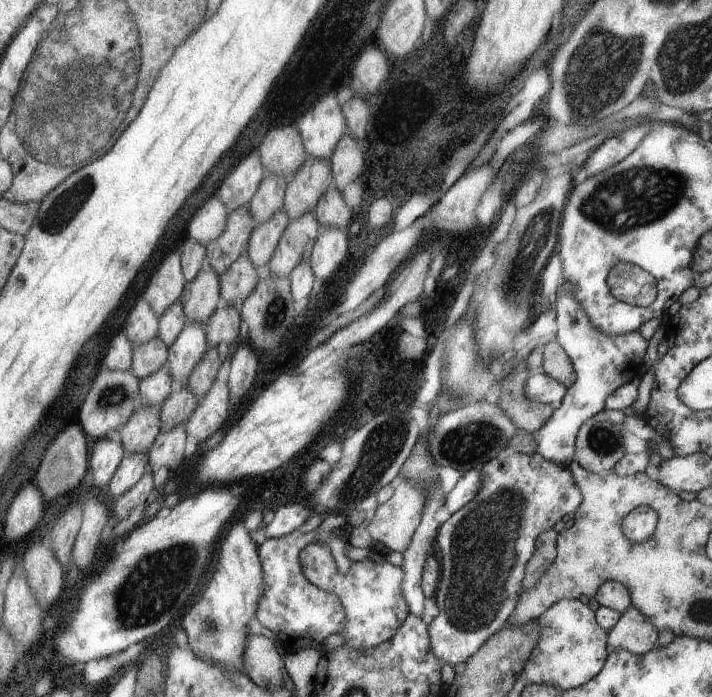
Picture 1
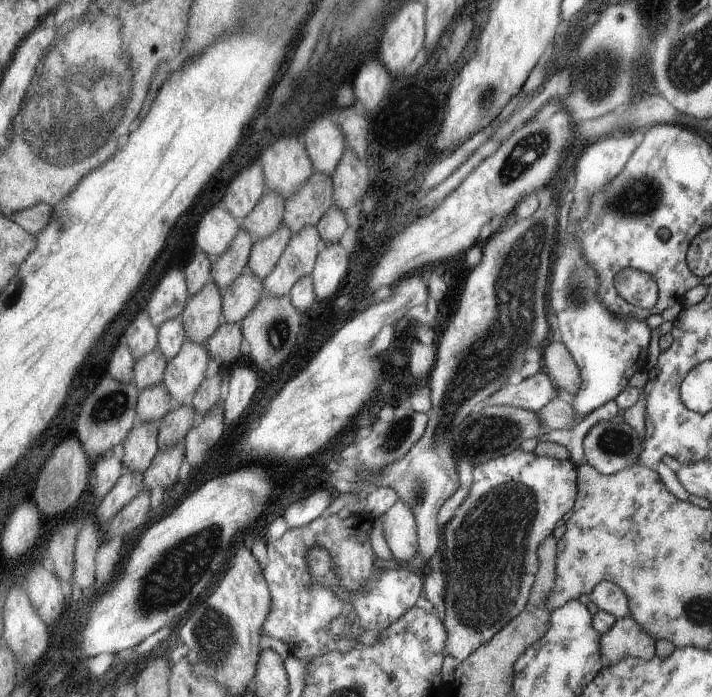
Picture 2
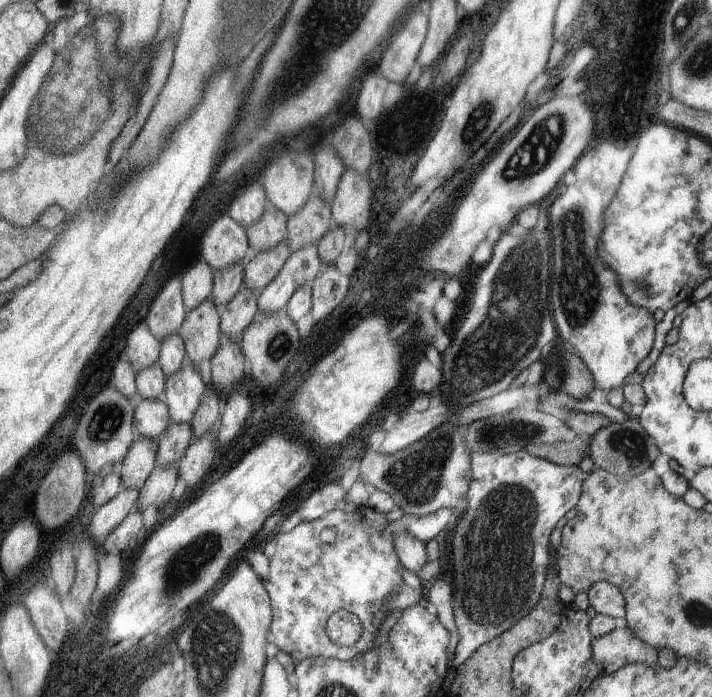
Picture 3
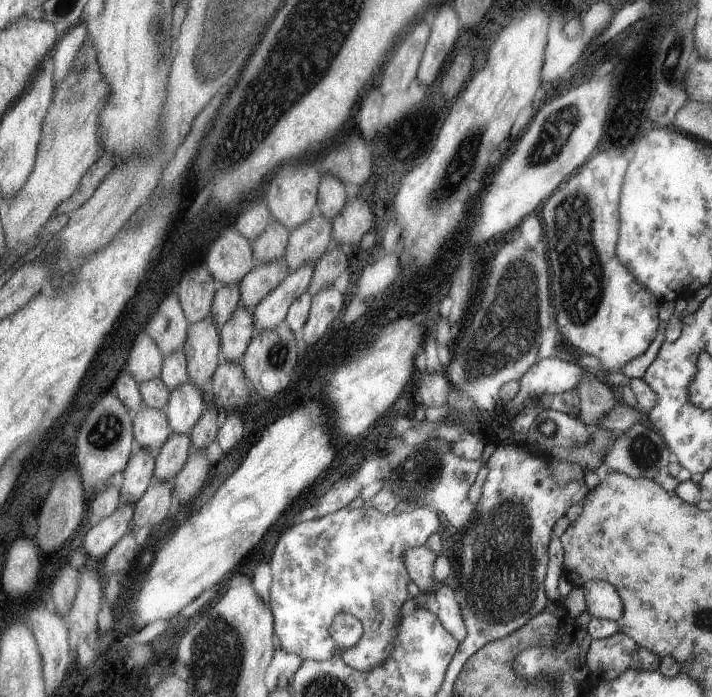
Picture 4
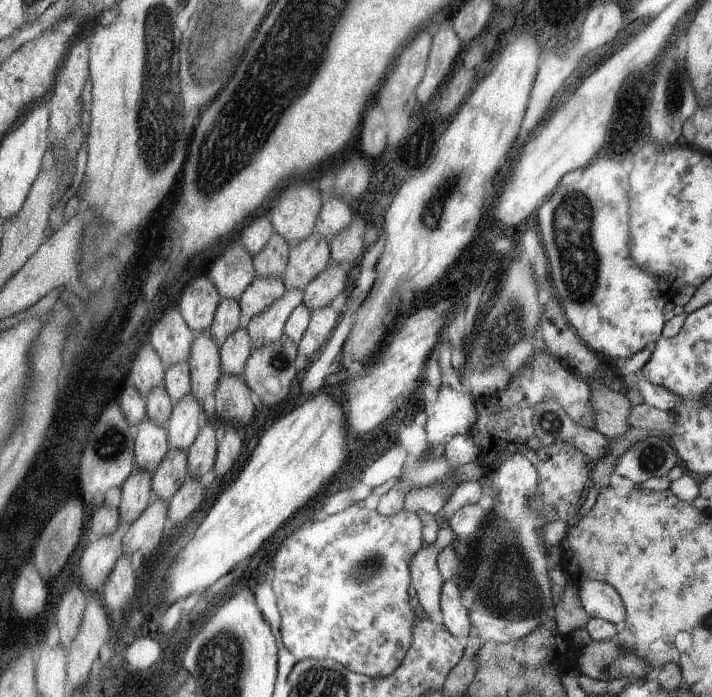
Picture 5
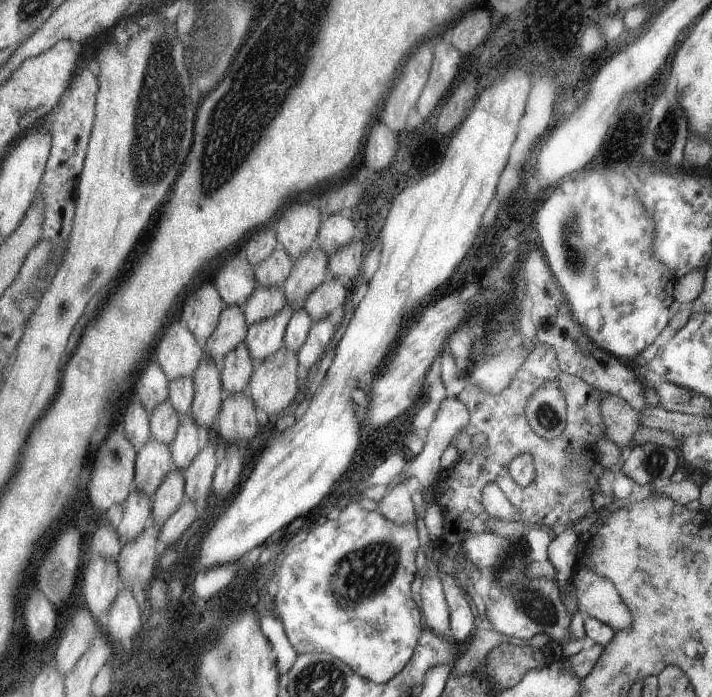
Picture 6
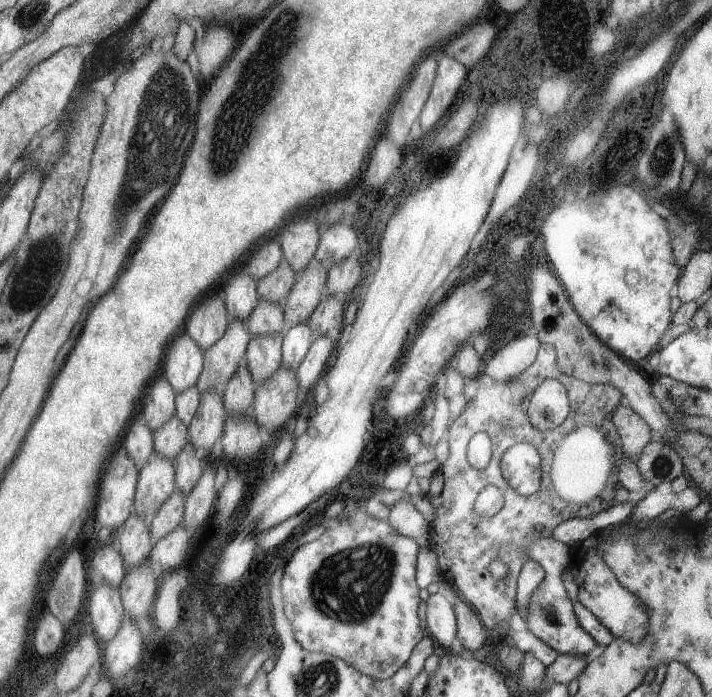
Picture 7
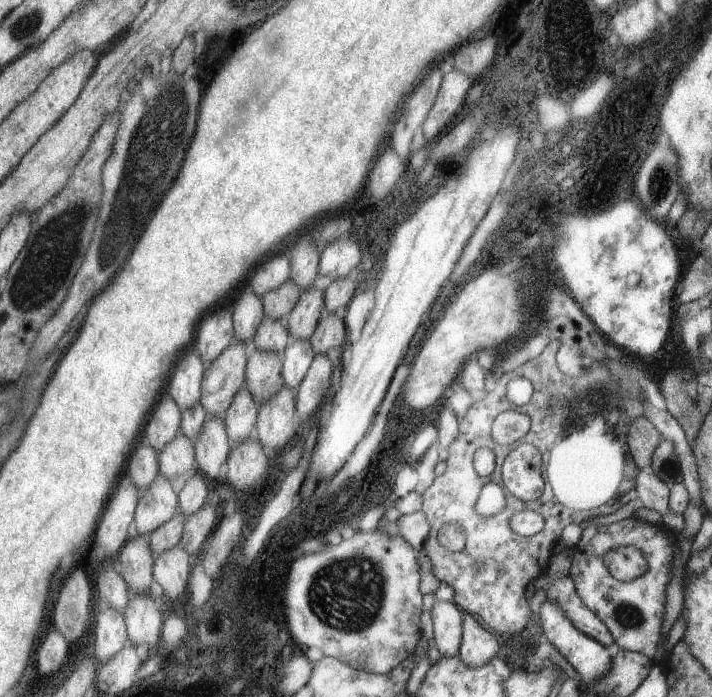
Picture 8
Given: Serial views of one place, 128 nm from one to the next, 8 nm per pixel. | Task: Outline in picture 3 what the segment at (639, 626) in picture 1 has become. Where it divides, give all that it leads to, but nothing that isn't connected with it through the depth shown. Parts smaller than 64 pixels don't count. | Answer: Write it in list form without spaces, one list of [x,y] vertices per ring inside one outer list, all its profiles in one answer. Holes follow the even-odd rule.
[[[629,626],[615,628],[609,635],[593,639],[593,657],[605,674],[620,671],[626,664],[659,664],[660,653],[639,638]]]

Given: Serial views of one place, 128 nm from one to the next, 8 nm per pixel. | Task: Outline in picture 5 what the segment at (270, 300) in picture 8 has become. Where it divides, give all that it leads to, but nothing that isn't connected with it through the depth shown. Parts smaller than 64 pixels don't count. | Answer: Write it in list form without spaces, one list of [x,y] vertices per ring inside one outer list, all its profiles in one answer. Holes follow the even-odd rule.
[[[272,233],[268,244],[253,256],[253,265],[257,276],[264,278],[282,278],[289,266],[289,241],[283,236]]]

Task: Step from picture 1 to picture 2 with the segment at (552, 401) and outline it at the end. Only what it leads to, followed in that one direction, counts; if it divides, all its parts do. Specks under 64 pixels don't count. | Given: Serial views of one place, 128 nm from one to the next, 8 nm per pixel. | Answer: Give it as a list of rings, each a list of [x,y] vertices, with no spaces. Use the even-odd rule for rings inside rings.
[[[538,372],[519,384],[505,385],[492,396],[489,396],[484,404],[539,411],[557,396],[556,390],[551,377]]]

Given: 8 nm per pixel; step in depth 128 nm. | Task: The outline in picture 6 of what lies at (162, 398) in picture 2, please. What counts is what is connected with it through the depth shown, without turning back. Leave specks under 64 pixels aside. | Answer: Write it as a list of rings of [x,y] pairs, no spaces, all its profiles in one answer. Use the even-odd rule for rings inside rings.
[[[151,436],[137,455],[138,489],[153,496],[172,468],[170,446]]]

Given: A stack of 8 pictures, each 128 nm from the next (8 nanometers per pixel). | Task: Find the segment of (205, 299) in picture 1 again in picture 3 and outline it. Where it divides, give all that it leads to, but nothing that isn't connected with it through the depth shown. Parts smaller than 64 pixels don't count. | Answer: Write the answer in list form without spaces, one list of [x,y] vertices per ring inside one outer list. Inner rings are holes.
[[[206,299],[200,307],[187,312],[178,334],[185,344],[185,358],[194,368],[203,360],[212,360],[221,341],[220,315],[213,299]]]

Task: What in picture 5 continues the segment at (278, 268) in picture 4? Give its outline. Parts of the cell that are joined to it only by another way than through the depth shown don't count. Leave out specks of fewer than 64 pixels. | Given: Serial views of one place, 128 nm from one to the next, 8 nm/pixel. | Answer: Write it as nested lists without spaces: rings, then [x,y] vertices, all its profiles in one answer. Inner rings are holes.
[[[256,276],[254,282],[248,285],[242,296],[237,300],[240,305],[240,327],[246,328],[247,324],[274,302],[278,302],[285,295],[285,281],[281,278],[264,278]]]

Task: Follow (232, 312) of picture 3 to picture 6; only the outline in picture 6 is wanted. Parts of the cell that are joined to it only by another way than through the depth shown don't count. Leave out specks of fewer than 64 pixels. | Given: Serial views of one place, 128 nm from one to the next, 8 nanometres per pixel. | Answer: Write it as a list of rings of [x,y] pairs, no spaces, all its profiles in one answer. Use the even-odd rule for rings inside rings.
[[[243,341],[229,351],[221,364],[221,384],[224,391],[246,394],[248,380],[253,374],[255,362]]]

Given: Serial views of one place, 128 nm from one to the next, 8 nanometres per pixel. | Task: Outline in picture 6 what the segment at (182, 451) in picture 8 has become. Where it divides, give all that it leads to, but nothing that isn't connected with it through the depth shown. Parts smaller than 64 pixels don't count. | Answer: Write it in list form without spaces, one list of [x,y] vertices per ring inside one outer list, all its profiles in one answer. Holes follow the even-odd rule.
[[[170,400],[157,405],[149,416],[149,428],[151,436],[166,445],[174,441],[181,416],[172,407]]]

